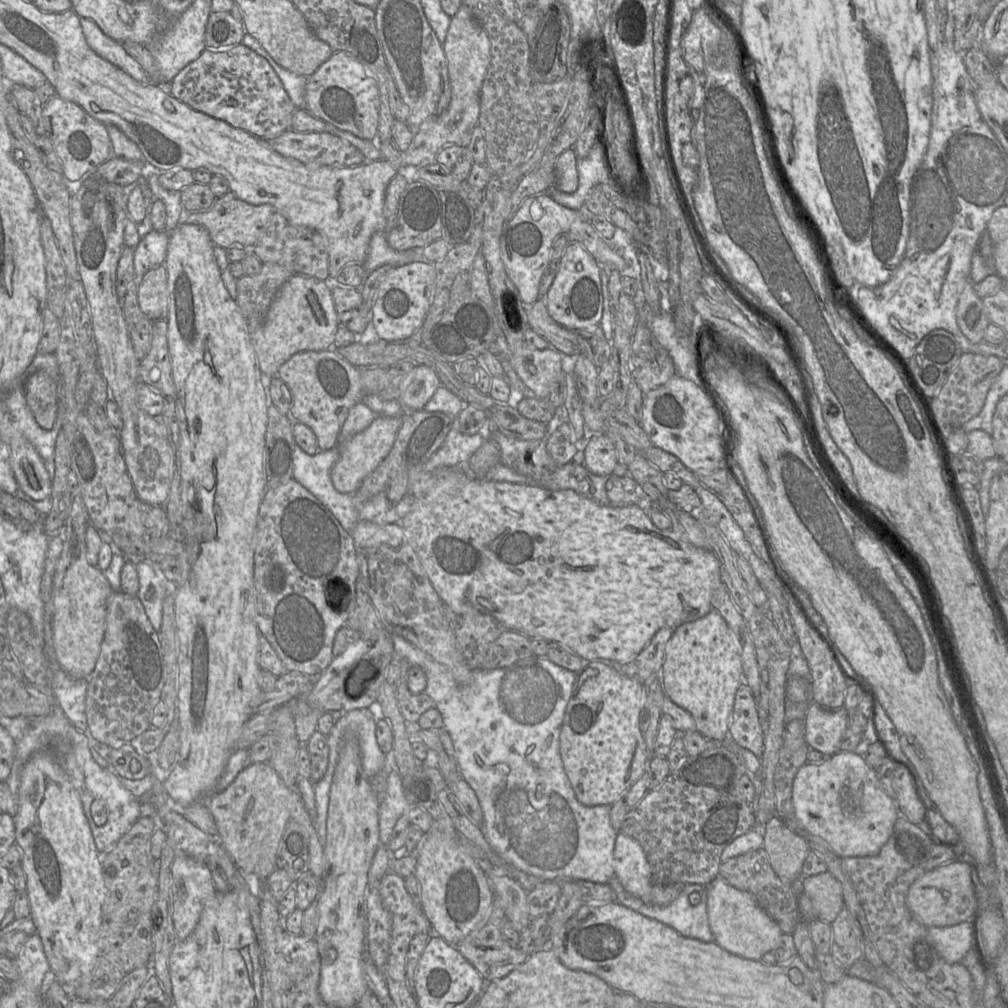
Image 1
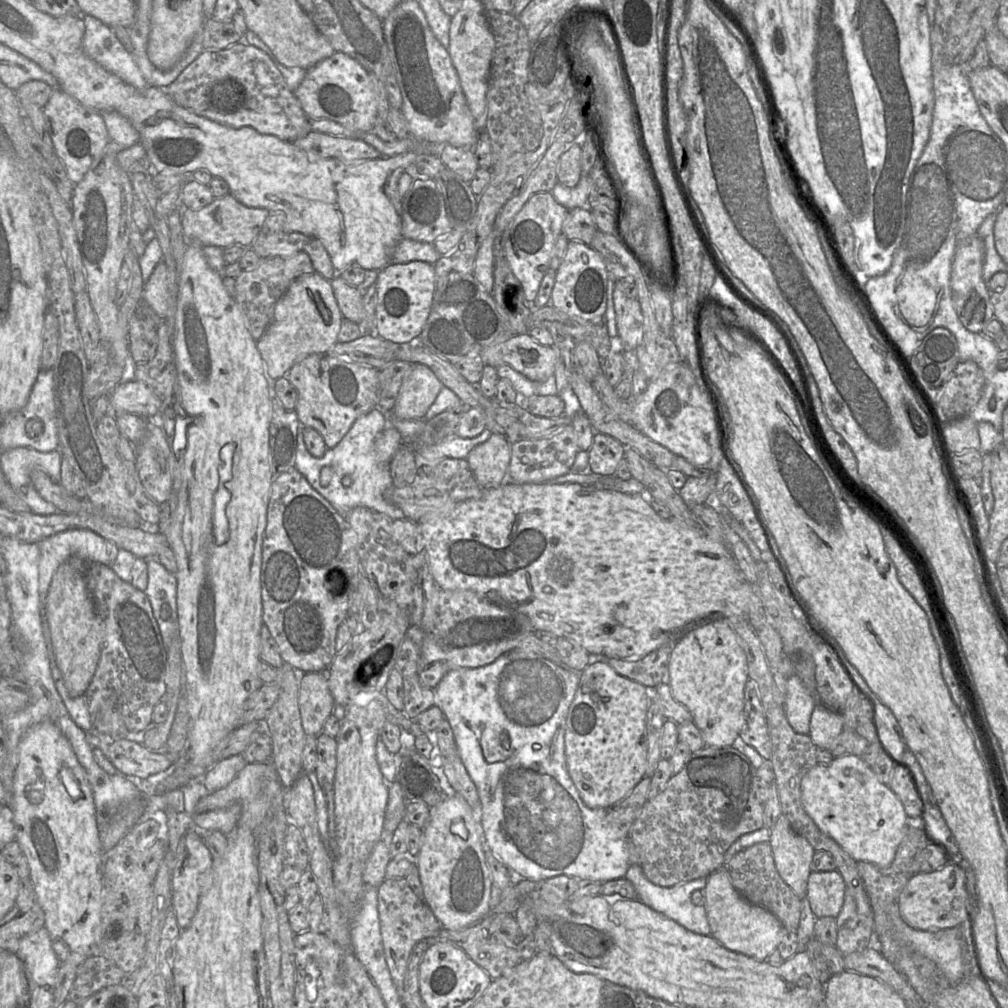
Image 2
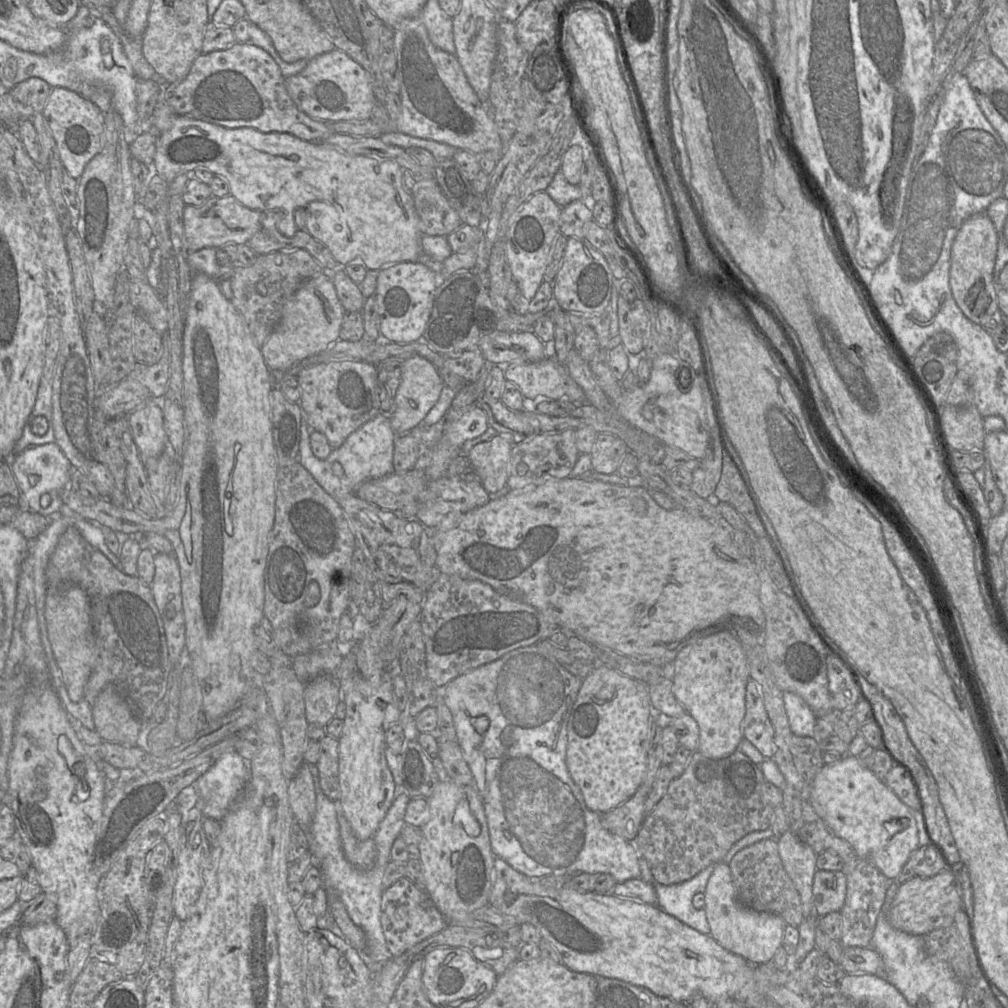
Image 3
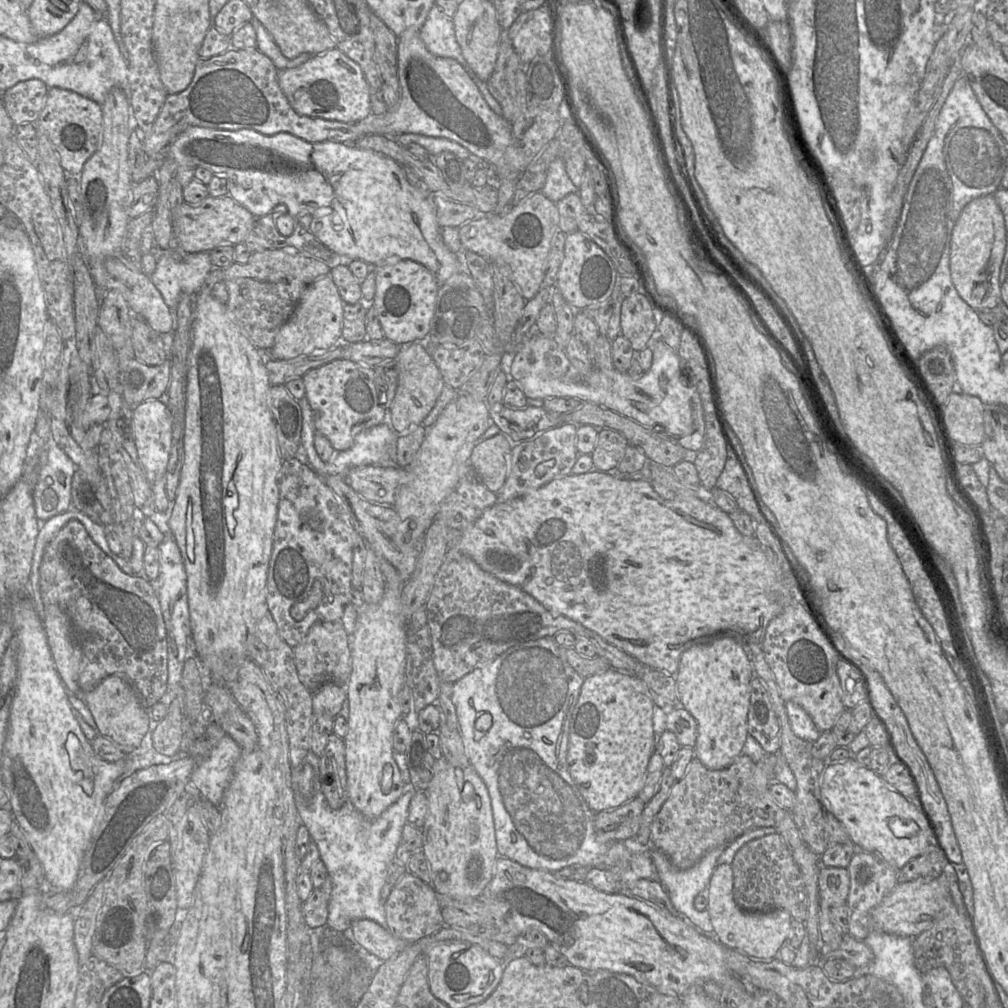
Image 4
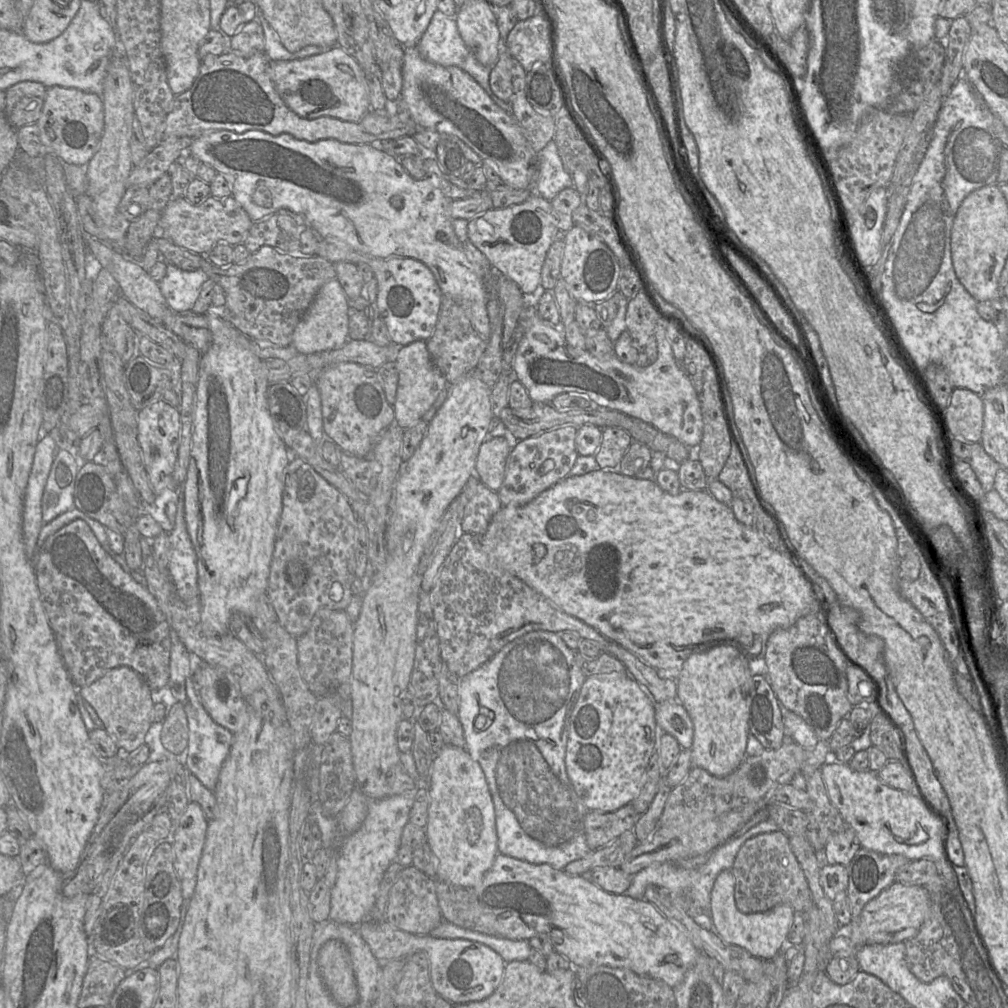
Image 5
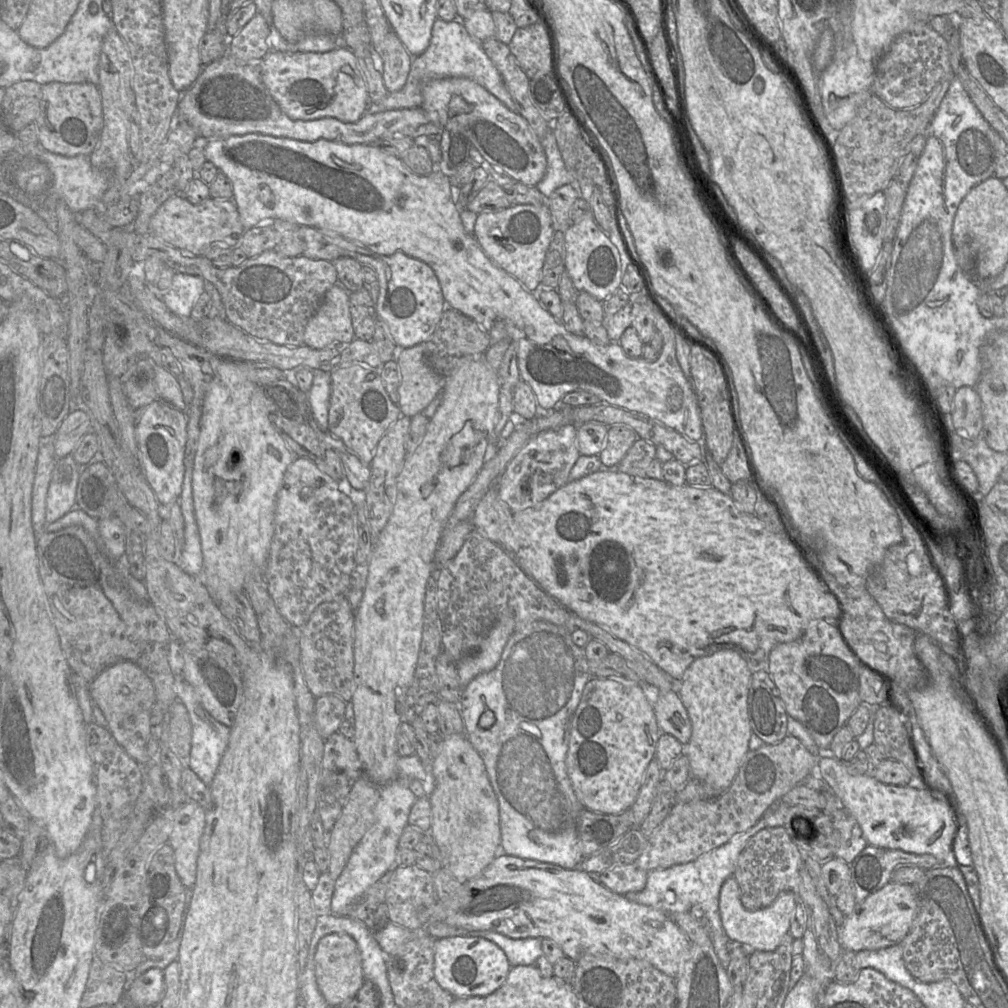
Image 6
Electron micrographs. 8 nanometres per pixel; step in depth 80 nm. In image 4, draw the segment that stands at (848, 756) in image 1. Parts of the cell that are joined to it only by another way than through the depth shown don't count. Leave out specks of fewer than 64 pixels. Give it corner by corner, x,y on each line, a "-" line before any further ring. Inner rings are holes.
854,756
825,766
820,777
820,791
824,805
842,823
857,849
880,855
898,870
922,854
930,845
935,845
940,850
936,827
925,813
922,803
915,806
907,801
881,777
857,763

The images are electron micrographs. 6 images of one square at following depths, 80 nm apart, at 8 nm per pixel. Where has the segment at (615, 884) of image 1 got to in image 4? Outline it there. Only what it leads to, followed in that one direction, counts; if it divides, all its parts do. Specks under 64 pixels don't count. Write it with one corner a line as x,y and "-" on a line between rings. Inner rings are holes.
724,844
710,850
695,865
685,870
675,868
668,857
657,849
652,849
649,855
658,873
658,881
665,888
676,911
687,923
690,923
704,935
710,937
714,937
714,934
709,913
707,910
697,911
694,908
693,901
700,892
708,887
711,875
717,866
717,859
728,845
729,844

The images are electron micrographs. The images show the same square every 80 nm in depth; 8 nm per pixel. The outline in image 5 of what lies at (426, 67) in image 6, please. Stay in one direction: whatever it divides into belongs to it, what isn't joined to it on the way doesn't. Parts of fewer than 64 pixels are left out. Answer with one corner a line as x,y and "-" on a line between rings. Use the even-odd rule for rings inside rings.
439,10
435,11
426,31
423,33
417,45
417,48
421,57
428,62
444,67
456,66
464,70
484,89
497,106
508,114
512,113
512,105
495,96
490,88
489,75
492,67
486,67
479,63
471,51
466,47
458,32
454,17
448,17

